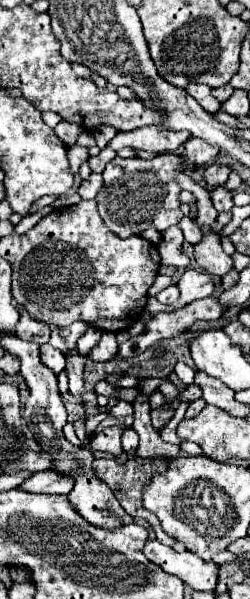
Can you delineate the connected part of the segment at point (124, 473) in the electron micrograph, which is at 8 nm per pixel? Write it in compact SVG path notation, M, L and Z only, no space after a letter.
M112 458L94 460L94 472L96 472L98 480L102 480L104 484L108 484L110 490L114 490L122 508L126 512L130 512L132 518L144 518L152 526L156 538L162 544L174 546L174 540L170 536L166 536L158 518L152 512L142 508L142 488L148 484L150 474L164 472L164 470L166 470L166 460L154 460L148 464L138 464L134 460L120 464Z

